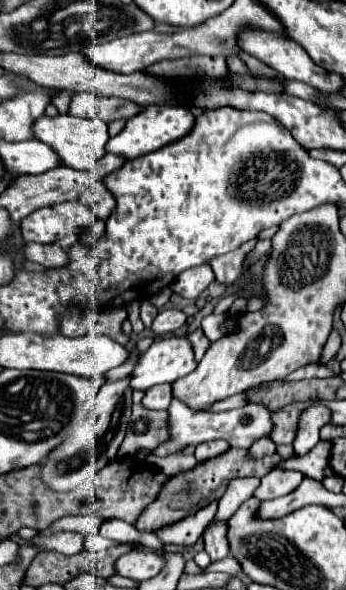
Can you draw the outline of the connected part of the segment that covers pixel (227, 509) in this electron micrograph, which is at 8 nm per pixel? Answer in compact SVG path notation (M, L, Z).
M244 477L244 479L232 479L224 497L218 503L218 511L214 515L214 519L222 521L222 519L230 519L230 515L238 509L238 505L242 501L246 501L248 497L254 495L254 489L260 485L258 477Z

